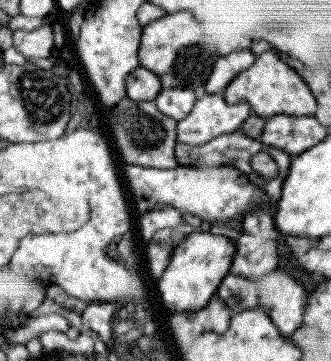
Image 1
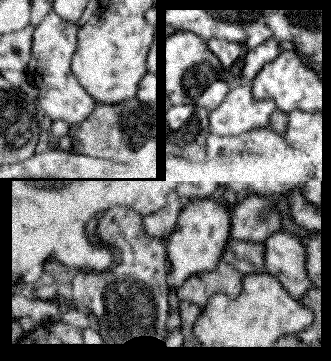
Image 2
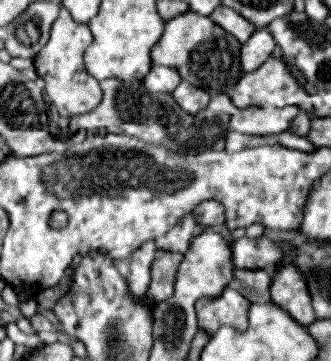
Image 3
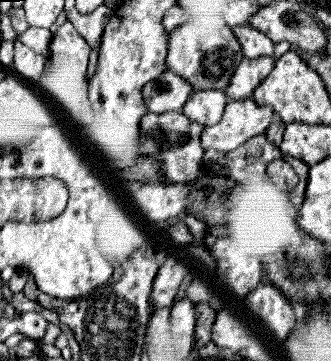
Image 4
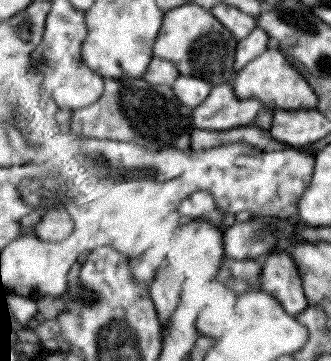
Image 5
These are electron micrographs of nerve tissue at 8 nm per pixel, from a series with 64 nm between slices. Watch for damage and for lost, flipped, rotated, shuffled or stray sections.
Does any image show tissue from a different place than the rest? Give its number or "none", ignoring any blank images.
none

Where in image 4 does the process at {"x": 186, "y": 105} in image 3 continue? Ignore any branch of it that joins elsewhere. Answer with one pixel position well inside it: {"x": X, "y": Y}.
{"x": 206, "y": 106}

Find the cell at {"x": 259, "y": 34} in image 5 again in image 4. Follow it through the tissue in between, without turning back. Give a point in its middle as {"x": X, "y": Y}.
{"x": 252, "y": 72}

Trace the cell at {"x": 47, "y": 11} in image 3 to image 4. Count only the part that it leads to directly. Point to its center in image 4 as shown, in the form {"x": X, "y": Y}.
{"x": 25, "y": 61}

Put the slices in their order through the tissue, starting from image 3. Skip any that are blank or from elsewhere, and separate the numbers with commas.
3, 5, 2, 1, 4

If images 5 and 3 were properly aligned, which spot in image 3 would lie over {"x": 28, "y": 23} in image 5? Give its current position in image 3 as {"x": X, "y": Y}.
{"x": 30, "y": 29}

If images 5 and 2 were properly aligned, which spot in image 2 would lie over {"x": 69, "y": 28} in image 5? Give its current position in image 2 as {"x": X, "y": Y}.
{"x": 60, "y": 45}

